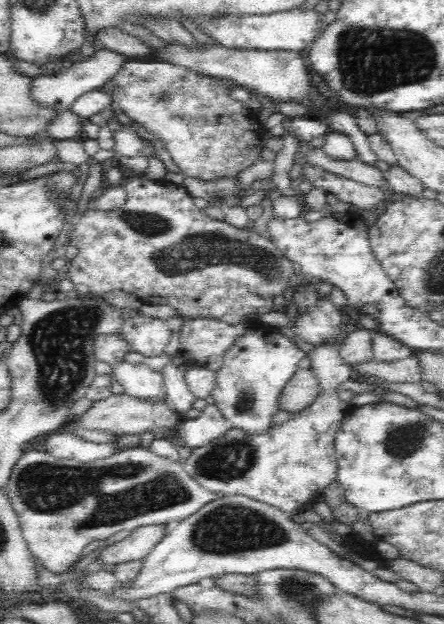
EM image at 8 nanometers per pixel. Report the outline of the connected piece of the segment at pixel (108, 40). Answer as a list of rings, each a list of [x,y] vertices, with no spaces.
[[[109,27],[94,32],[96,39],[100,41],[104,49],[119,52],[124,56],[148,56],[148,47],[138,37],[130,36],[115,27]]]

